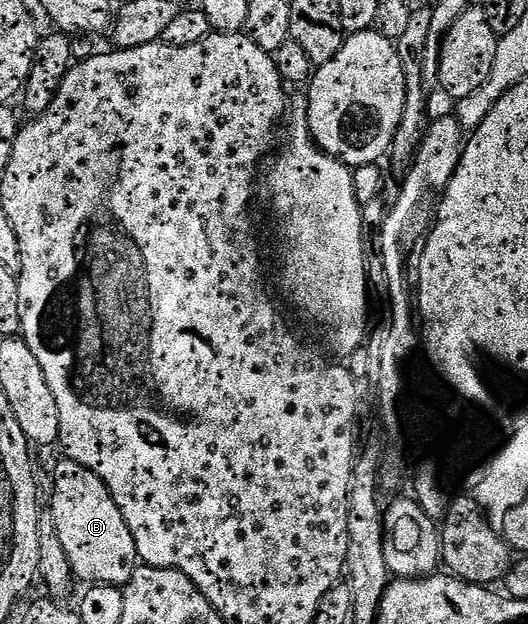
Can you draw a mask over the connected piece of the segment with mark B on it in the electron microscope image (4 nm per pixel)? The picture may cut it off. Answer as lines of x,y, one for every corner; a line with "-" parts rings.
62,459
53,473
53,516
51,522
56,529
56,536
62,549
69,559
69,566
74,574
85,581
98,581
101,587
125,587
133,579
133,574
139,568
137,544
131,535
131,527
123,515
123,511
115,503
113,493
101,480
87,467
78,461

